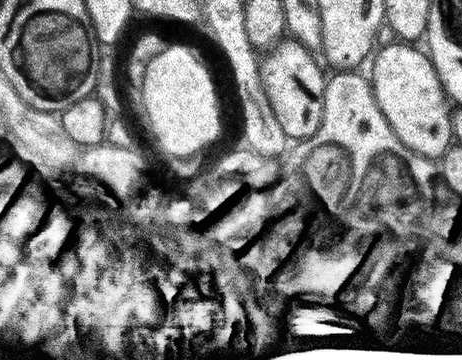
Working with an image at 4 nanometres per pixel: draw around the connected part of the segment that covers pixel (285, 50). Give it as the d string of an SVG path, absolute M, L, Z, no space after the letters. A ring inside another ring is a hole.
M291 38L281 40L265 56L260 65L261 82L264 83L264 90L269 96L269 102L272 104L273 112L277 116L279 125L282 126L282 130L285 131L289 141L295 142L310 138L310 134L314 134L314 130L318 130L324 113L324 81L326 72L320 69L321 61L319 59L316 61L312 57L315 56L313 49L302 46L297 40Z

